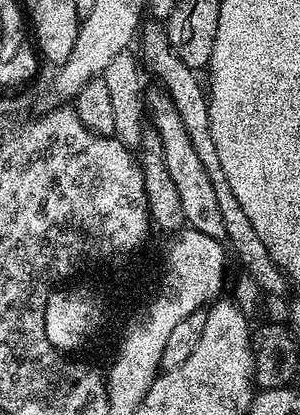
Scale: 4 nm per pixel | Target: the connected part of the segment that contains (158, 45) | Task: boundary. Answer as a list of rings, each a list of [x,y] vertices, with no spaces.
[[[147,20],[142,23],[141,26],[141,38],[143,34],[143,58],[141,54],[141,62],[144,67],[147,66],[155,73],[155,78],[158,85],[161,87],[163,93],[168,94],[171,97],[173,104],[175,105],[177,115],[180,116],[181,122],[184,124],[185,132],[188,134],[188,138],[193,149],[197,152],[197,157],[201,160],[201,165],[205,168],[205,173],[209,176],[209,181],[213,186],[219,186],[219,182],[229,182],[229,179],[225,176],[225,167],[221,164],[221,156],[217,156],[217,144],[213,144],[211,139],[211,130],[209,129],[209,112],[207,111],[207,95],[205,93],[204,83],[201,81],[200,75],[196,71],[190,70],[185,64],[181,64],[181,60],[173,48],[169,44],[167,39],[166,29],[158,21]]]

